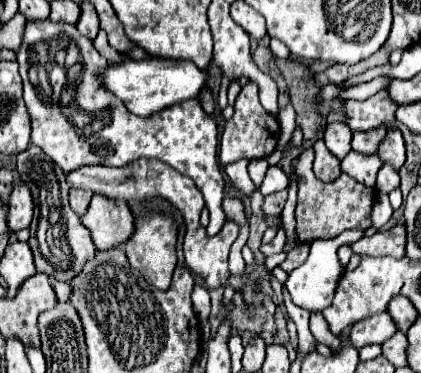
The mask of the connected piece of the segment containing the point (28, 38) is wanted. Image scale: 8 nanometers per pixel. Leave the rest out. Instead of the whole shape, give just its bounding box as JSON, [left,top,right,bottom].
[16,20,226,236]

